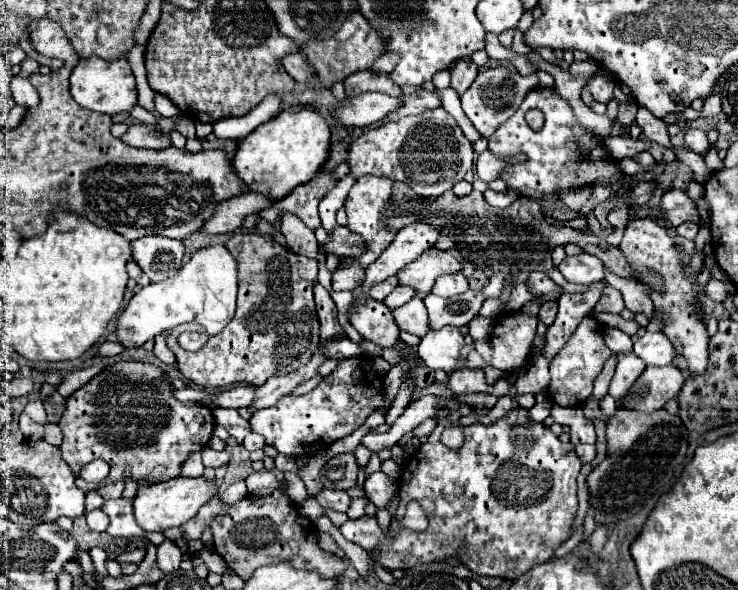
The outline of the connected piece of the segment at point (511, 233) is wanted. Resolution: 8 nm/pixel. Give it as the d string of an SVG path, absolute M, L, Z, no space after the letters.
M397 181L395 189L393 189L393 197L389 203L391 203L389 209L385 209L385 223L389 227L399 231L401 227L425 217L435 227L439 227L441 233L453 235L457 249L463 253L463 259L479 265L481 269L495 265L495 263L505 263L505 265L515 265L525 273L531 273L531 271L549 273L555 267L551 261L553 247L575 243L583 251L601 257L601 261L605 263L605 267L611 273L625 277L625 279L643 281L657 291L663 287L659 273L647 273L645 271L645 275L639 275L631 267L631 263L625 259L621 249L617 245L605 243L603 237L597 237L585 229L581 231L581 229L573 229L567 225L551 225L541 211L543 203L533 199L533 197L521 195L513 205L509 205L505 209L495 209L495 207L485 203L481 191L471 191L465 197L457 197L453 191L449 191L449 193L443 193L437 201L429 203L429 201L421 201L421 197L417 197L417 193L413 193L413 189L407 183Z

